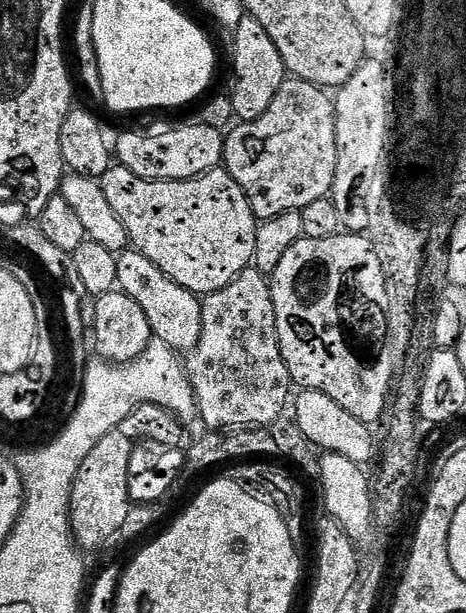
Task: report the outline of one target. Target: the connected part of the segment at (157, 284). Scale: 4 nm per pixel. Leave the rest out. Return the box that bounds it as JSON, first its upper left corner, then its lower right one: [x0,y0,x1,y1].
[116,249,202,353]

